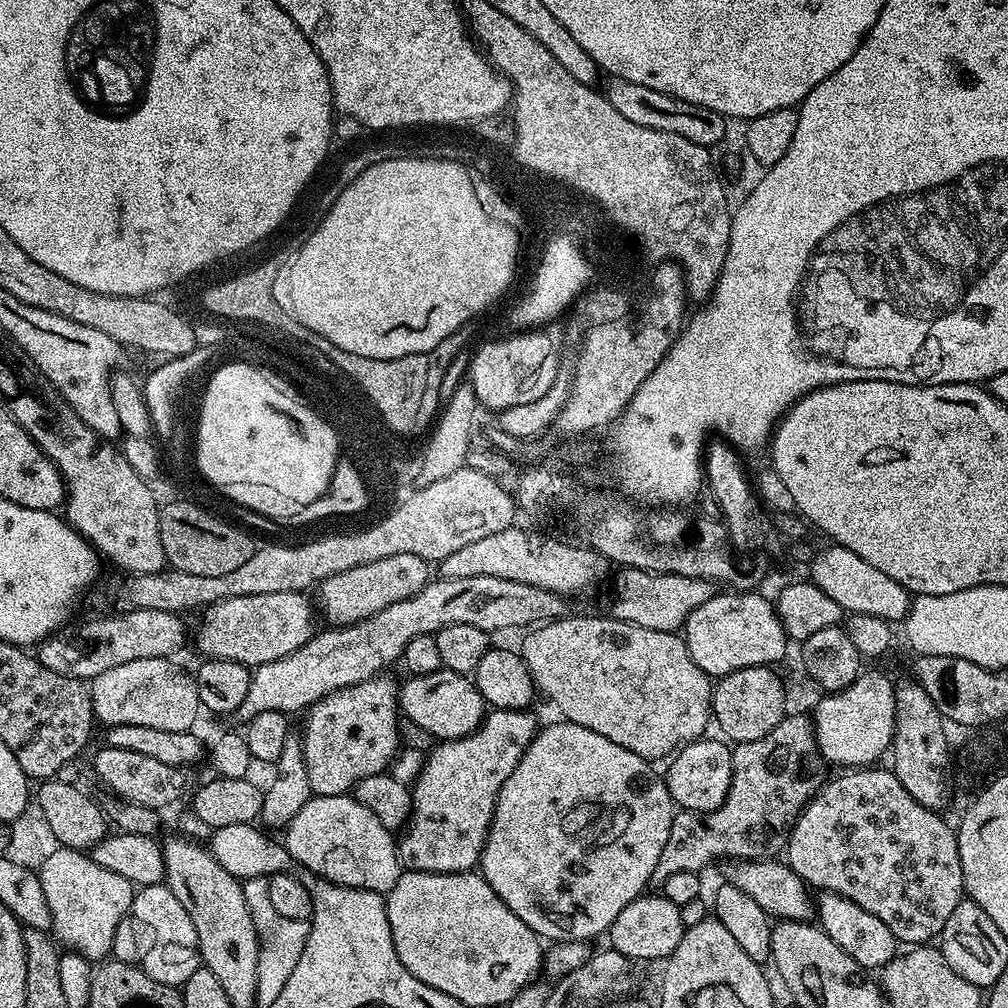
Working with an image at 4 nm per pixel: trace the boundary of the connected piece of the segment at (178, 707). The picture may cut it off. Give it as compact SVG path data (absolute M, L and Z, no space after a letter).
M169 657L140 658L122 663L121 666L116 666L113 670L106 670L105 674L96 676L90 682L89 692L93 717L108 728L114 725L132 725L157 727L158 730L179 733L191 731L195 727L193 724L201 709L195 677Z

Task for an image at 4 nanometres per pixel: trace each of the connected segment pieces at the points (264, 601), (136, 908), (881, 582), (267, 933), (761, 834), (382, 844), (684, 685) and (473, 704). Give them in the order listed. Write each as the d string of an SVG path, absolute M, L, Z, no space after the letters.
M279 592L226 598L211 604L203 609L204 625L196 636L196 648L201 657L238 662L250 670L266 662L278 662L278 658L298 650L317 631L312 604L306 597L304 592Z
M165 883L146 884L133 893L130 912L140 922L150 926L153 935L150 950L141 960L141 968L150 978L161 982L162 985L183 987L195 970L201 967L202 961L194 922L191 921L190 914L187 914L182 902L174 897Z
M832 544L827 547L821 547L817 551L810 565L811 583L816 584L818 590L822 590L822 594L834 598L834 602L838 602L838 606L845 613L874 614L889 622L903 621L908 615L908 607L913 602L913 597L906 589L898 582L894 582L894 578L882 574L882 570L870 566L870 562L858 558L854 550L846 550L841 544Z
M268 876L250 877L243 881L246 906L250 910L250 918L254 922L256 935L260 937L260 957L258 958L258 978L256 979L256 995L262 998L265 1005L271 1006L274 998L282 994L282 986L294 974L294 966L302 958L302 950L306 946L309 921L282 918L278 910L270 902L270 886Z
M784 715L782 722L778 722L770 734L762 734L762 738L754 742L742 742L732 748L730 790L718 810L703 814L680 810L673 815L670 838L666 838L666 847L658 857L658 866L654 866L651 878L653 885L663 886L666 878L670 878L670 874L678 874L678 870L703 873L711 860L767 860L779 857L785 851L788 835L792 833L792 826L800 816L800 811L826 783L826 761L816 744L813 721L809 717L807 720L804 716L792 715Z
M313 795L284 829L287 855L323 880L346 888L366 888L380 895L392 892L404 867L394 834L353 795Z
M568 614L561 619L533 627L528 634L529 636L524 640L524 648L522 647L522 655L528 664L532 681L543 695L545 692L552 699L553 706L564 715L561 717L567 723L586 726L586 730L594 730L594 734L602 734L602 738L610 738L610 742L618 742L618 746L626 746L626 750L638 754L643 760L649 762L657 762L656 760L660 759L663 761L665 758L671 757L673 753L689 744L690 741L701 739L707 733L704 731L707 730L708 724L710 728L710 721L713 719L712 690L714 684L698 666L698 662L694 662L694 658L690 658L690 650L686 646L683 635L662 630L646 630L642 626L614 620L608 614L604 614L604 616L571 616Z
M441 667L434 674L409 675L407 679L398 688L400 711L405 717L413 719L428 730L437 741L469 736L484 721L486 705L471 675L451 672L449 668Z

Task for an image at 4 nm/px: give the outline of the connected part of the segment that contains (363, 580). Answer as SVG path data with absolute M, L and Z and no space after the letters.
M390 554L390 558L378 558L378 562L366 562L366 566L354 566L350 570L342 570L342 574L328 576L320 581L318 591L320 591L320 604L324 607L324 616L332 626L343 626L346 624L357 624L359 620L370 618L378 614L386 606L394 602L402 602L418 590L422 590L428 584L430 579L429 561L418 558L418 554Z

